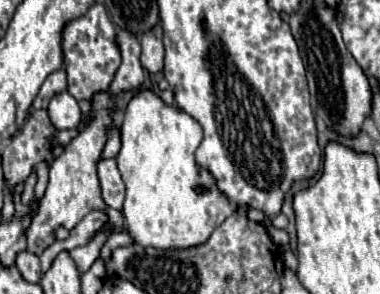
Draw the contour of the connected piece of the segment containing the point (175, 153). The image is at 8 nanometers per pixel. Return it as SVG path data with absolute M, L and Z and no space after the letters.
M140 90L128 104L124 122L120 126L122 148L116 156L118 170L126 184L126 202L122 208L126 230L132 242L142 244L142 248L192 248L206 244L210 234L232 214L236 206L230 204L218 190L212 176L196 166L194 152L202 142L200 124L178 110L176 106L166 106L158 94L152 90Z

